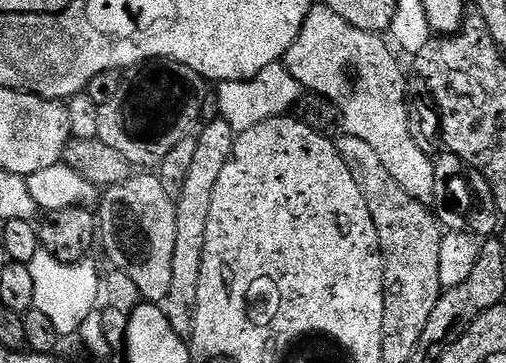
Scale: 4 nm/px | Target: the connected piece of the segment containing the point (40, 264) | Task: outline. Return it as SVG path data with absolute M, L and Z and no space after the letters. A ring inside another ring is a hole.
M40 252L27 265L30 275L34 275L35 312L46 315L50 323L54 323L54 331L61 338L79 334L82 321L97 308L102 297L102 273L91 265L91 260L85 259L74 263L62 263L54 259L54 255Z

